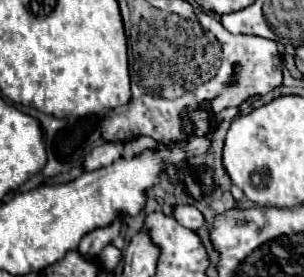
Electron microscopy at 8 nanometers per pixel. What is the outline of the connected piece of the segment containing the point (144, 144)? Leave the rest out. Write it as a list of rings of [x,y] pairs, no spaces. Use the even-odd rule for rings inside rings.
[[[136,138],[132,142],[126,142],[124,144],[124,152],[122,156],[124,158],[134,158],[134,156],[140,156],[144,150],[164,150],[166,146],[164,144],[158,144],[154,138]]]

